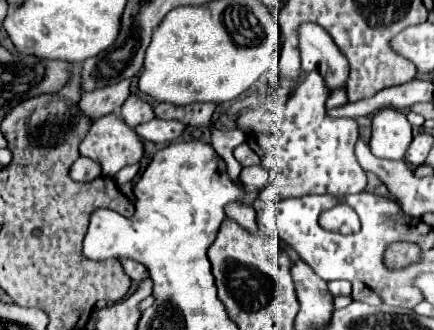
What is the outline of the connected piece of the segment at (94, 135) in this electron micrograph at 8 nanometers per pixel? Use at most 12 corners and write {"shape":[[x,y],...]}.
{"shape":[[108,114],[92,124],[80,154],[104,176],[142,160],[134,128]]}

